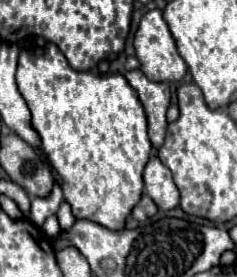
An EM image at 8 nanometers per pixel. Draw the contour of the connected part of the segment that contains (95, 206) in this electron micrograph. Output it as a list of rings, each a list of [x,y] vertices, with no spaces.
[[[55,44],[43,50],[22,50],[17,65],[17,86],[31,110],[31,124],[39,132],[43,150],[61,176],[63,196],[73,208],[75,218],[97,222],[109,230],[123,230],[127,218],[143,196],[143,170],[151,156],[147,118],[143,106],[127,84],[125,76],[99,76],[95,72],[75,72]]]

